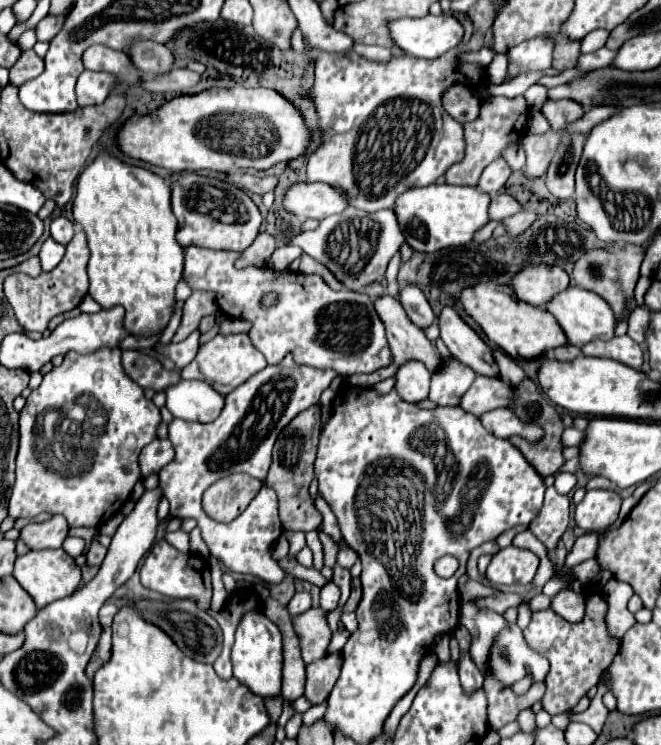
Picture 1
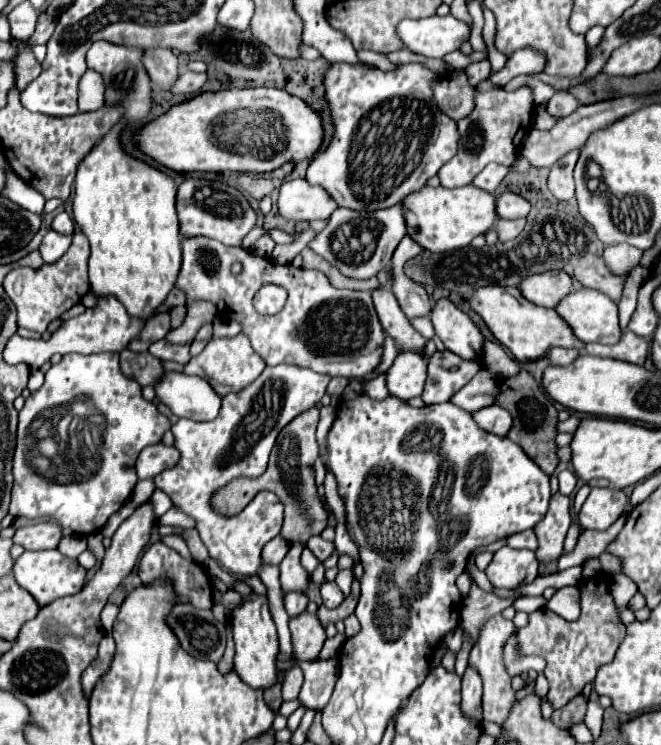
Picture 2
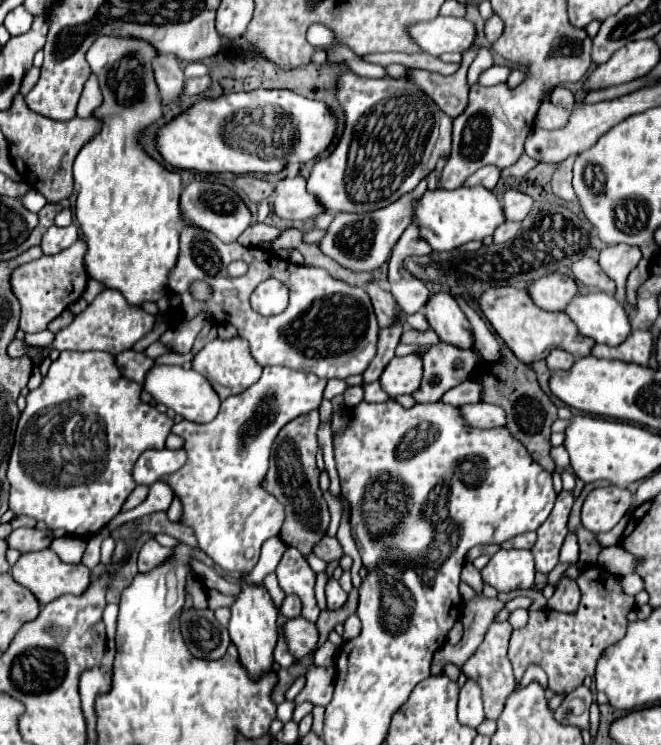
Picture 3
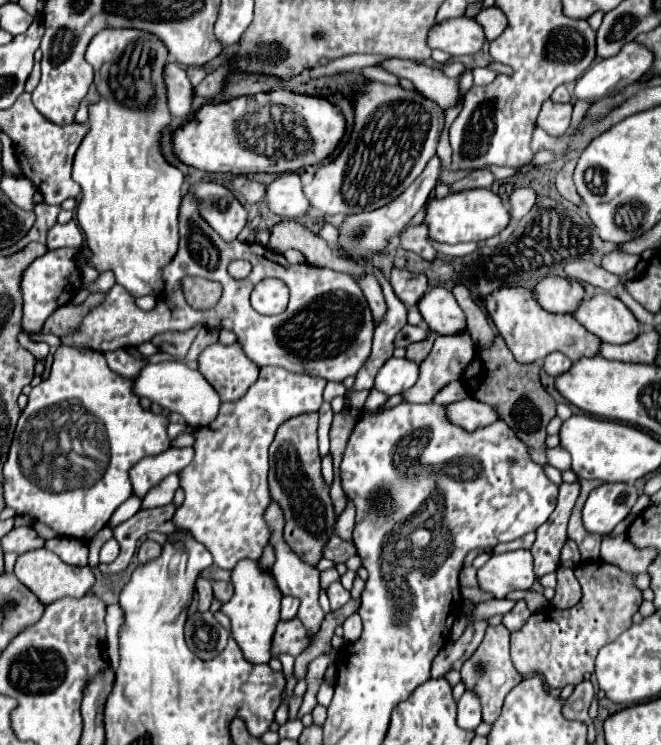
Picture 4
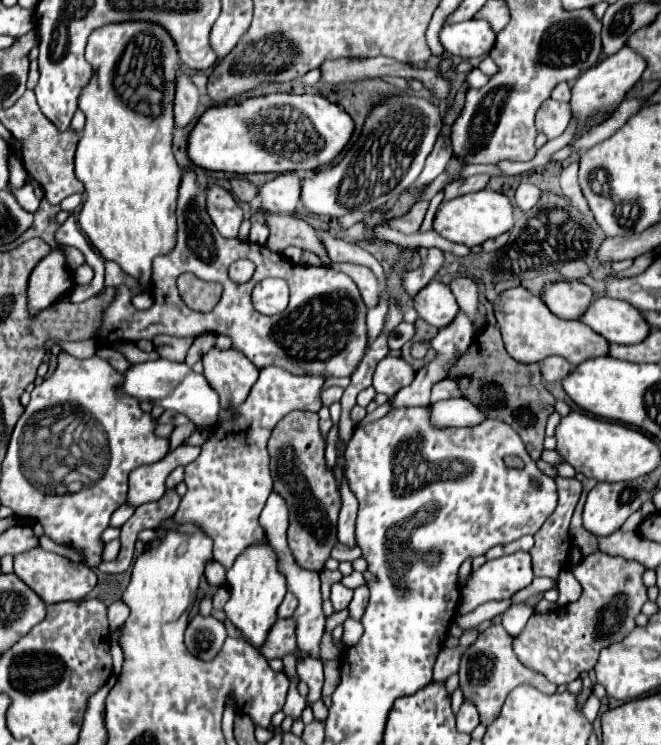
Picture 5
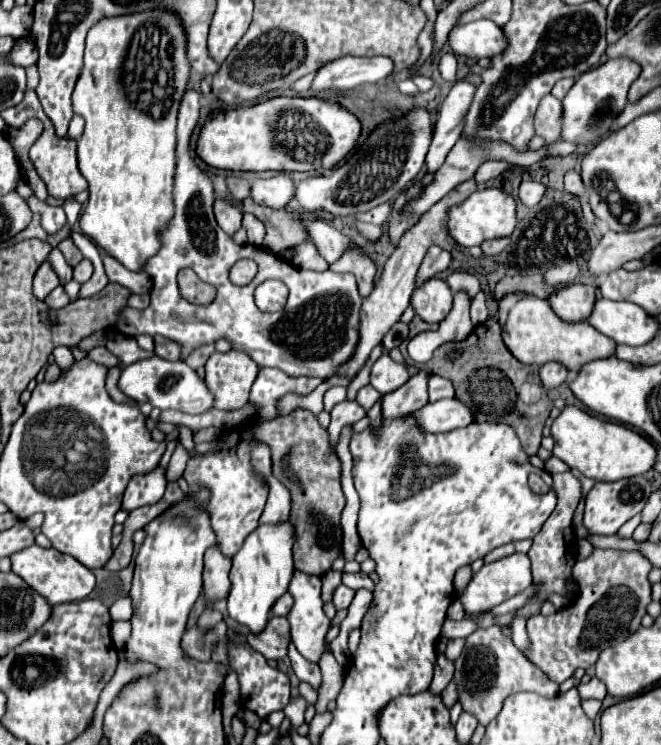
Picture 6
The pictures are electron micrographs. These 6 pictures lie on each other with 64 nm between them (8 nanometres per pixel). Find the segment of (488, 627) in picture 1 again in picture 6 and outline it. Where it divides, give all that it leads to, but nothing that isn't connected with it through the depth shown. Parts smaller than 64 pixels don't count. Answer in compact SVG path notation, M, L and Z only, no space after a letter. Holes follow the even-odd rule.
M500 626L480 628L466 638L466 646L456 660L454 680L458 682L458 700L462 708L476 714L482 726L488 726L498 716L506 696L516 690L528 690L548 698L552 698L552 694L558 694L558 684L548 680L540 668L532 666L524 658L522 652L514 646L512 638L502 634Z

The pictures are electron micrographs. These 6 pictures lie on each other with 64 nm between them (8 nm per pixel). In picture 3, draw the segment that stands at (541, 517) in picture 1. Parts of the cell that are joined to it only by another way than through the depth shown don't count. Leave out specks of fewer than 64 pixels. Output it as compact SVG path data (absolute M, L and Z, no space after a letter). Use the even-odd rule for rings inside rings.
M560 492L556 496L556 504L548 516L548 520L538 528L538 540L532 548L536 570L548 574L558 564L558 554L562 548L562 542L568 534L568 516L574 504L572 492Z

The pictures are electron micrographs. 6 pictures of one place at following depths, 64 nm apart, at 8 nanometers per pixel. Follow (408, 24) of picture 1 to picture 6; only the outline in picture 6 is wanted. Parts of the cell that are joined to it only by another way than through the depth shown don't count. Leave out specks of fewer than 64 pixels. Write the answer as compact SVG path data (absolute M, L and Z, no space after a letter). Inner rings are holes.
M492 20L458 24L448 34L454 54L466 58L492 58L504 50L504 32Z

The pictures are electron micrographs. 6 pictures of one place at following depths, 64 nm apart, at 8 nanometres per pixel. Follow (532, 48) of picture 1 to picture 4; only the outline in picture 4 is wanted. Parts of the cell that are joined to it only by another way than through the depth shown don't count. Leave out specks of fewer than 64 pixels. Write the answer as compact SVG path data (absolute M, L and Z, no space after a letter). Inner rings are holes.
M484 66L484 68L476 68L476 70L474 70L474 84L476 84L476 86L490 84L490 82L494 82L496 76L498 76L498 72L496 72L496 70L490 70L488 66Z

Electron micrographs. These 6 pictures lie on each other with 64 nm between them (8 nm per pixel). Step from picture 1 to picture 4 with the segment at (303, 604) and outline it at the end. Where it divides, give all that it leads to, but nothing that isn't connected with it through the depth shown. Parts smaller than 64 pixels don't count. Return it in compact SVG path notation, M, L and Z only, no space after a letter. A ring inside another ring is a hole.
M284 596L282 598L282 610L280 610L280 618L282 620L292 620L298 614L300 608L300 600L294 596Z

